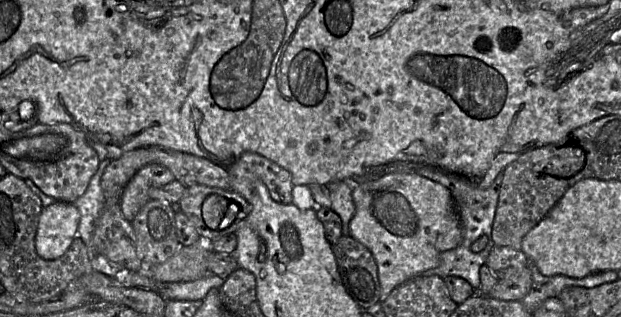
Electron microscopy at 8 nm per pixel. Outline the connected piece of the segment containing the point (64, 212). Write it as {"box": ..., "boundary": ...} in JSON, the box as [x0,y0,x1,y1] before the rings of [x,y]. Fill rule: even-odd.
{"box":[35,201,80,260],"boundary":[[[56,201],[43,207],[35,237],[37,253],[45,260],[55,260],[65,254],[77,236],[79,221],[80,212],[73,203]]]}

